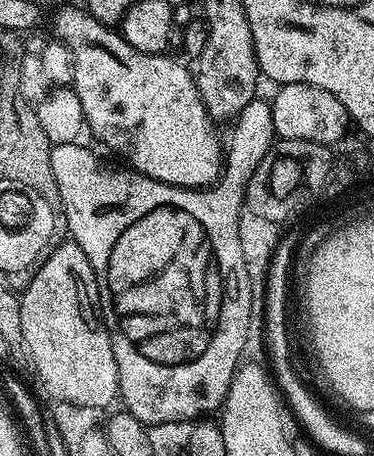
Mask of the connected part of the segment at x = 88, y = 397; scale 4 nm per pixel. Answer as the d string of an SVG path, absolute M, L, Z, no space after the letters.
M66 240L63 246L52 250L41 259L40 265L33 271L34 279L27 284L26 291L21 291L20 294L24 350L30 353L34 370L38 373L38 382L48 397L55 398L58 402L67 402L70 406L98 410L101 406L108 405L113 398L117 399L119 393L116 356L112 352L110 337L96 305L98 289L92 264L88 264L88 256L84 256L82 249L72 240Z

